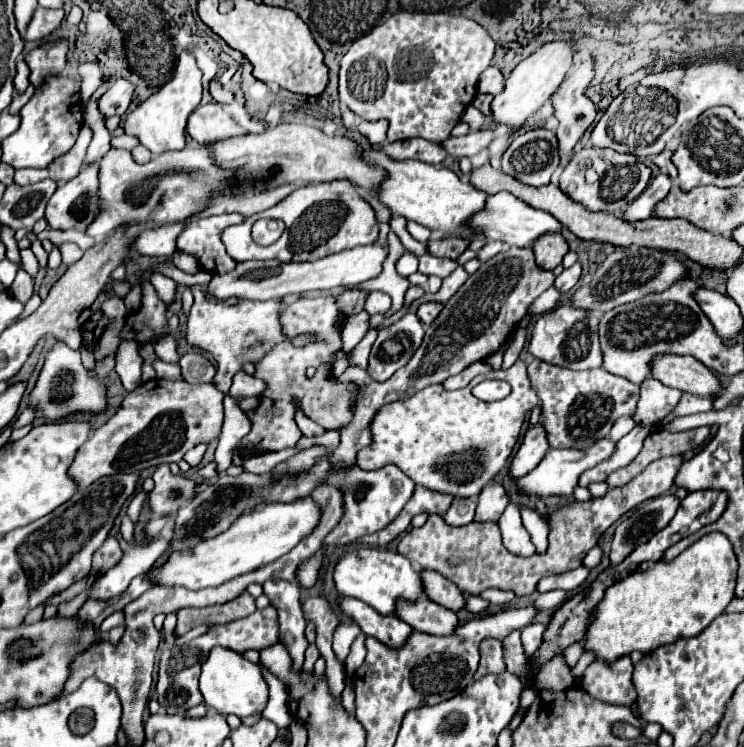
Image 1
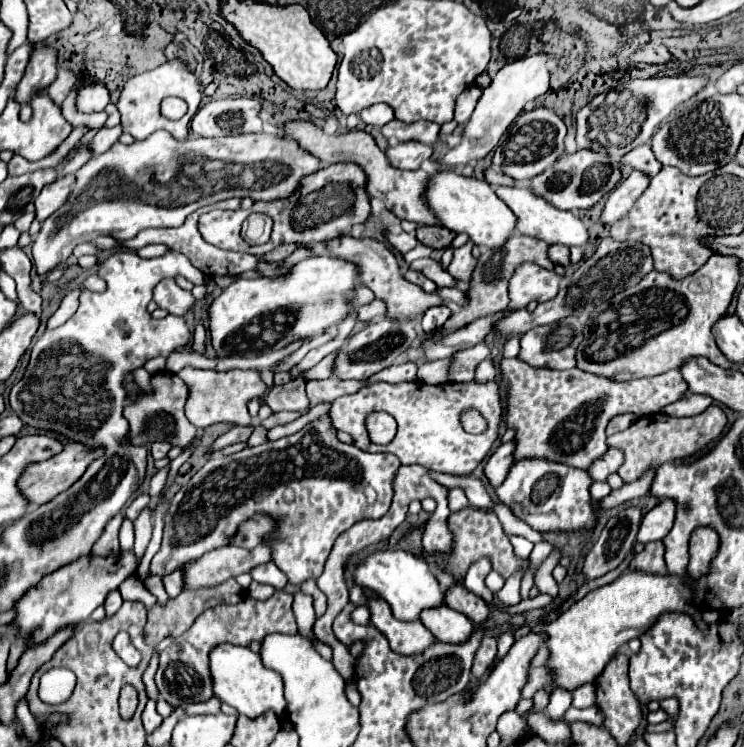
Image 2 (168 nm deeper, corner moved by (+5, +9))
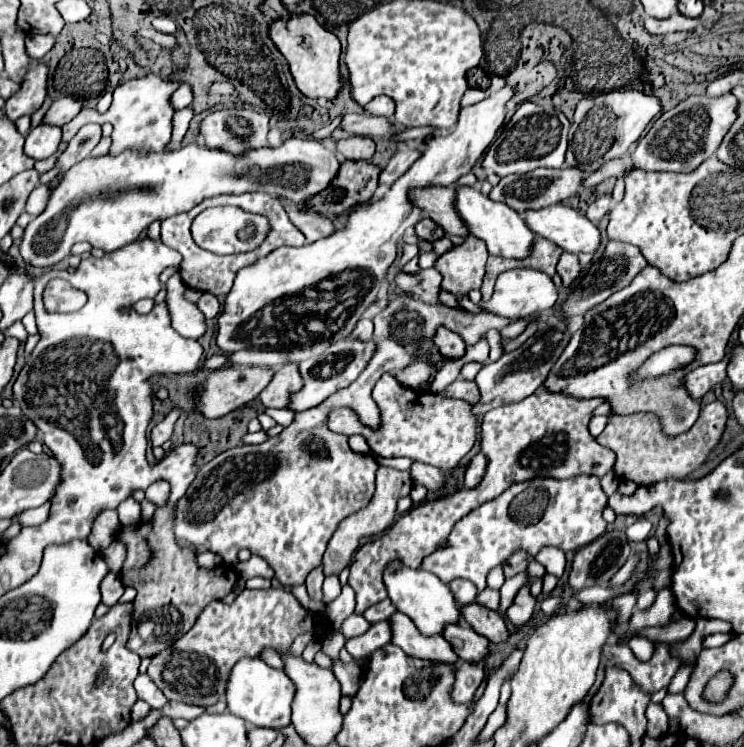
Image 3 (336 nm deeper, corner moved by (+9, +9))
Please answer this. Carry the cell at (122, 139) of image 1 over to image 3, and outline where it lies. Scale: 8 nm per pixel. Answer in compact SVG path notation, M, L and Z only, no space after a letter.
M88 124L84 126L70 142L68 142L68 148L66 152L60 156L58 160L58 166L62 170L68 170L70 166L78 164L80 160L84 160L86 156L90 156L90 152L96 148L96 144L100 142L102 138L102 128L98 124Z

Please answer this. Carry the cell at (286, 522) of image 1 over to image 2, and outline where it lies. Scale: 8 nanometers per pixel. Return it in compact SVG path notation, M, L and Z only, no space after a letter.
M258 514L258 516L254 516L250 522L246 522L246 524L240 526L240 532L238 532L238 536L232 540L232 544L234 544L234 546L240 546L240 548L246 548L246 550L252 550L252 548L256 548L256 546L262 542L262 538L264 538L268 532L274 530L274 526L276 526L276 524L274 524L268 516Z

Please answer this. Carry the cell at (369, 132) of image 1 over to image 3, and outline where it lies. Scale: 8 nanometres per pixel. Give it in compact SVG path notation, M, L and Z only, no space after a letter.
M376 96L374 100L370 100L364 106L364 110L368 114L372 114L372 116L386 116L386 118L390 118L394 114L394 102L390 98L386 98L386 96Z

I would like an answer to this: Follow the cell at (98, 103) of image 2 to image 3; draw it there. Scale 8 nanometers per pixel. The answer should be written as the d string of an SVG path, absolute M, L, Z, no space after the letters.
M62 96L62 98L58 98L58 100L50 106L44 122L46 122L46 124L64 126L64 124L70 122L82 108L84 108L84 102L82 102L82 100L72 98L72 96Z

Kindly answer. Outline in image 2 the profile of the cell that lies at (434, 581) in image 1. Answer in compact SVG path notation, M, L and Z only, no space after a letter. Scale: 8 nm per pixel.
M452 586L446 592L446 604L456 612L462 612L476 624L486 622L490 616L490 608L486 606L486 602L482 602L482 598L478 598L476 594L468 592L464 586Z

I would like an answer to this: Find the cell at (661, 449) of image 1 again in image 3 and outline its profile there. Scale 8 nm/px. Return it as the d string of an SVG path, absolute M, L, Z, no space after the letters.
M714 400L712 404L702 406L698 420L694 426L678 436L666 436L662 432L662 422L652 412L638 412L630 416L610 416L608 426L604 432L596 438L598 444L614 450L616 454L616 474L622 480L632 480L638 486L660 482L666 478L684 478L698 470L710 456L710 452L716 448L716 444L722 438L724 426L728 420L726 406L720 400Z

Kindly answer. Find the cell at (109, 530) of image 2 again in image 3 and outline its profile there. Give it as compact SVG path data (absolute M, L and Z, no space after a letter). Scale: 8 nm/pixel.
M104 510L104 512L96 518L96 522L94 522L94 526L92 526L92 534L88 536L88 544L90 544L94 550L104 552L104 550L110 546L110 542L116 538L118 530L120 530L118 512L116 512L116 510Z

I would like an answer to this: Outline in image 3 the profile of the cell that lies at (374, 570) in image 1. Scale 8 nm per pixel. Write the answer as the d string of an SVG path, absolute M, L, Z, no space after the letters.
M394 560L384 570L384 584L388 588L388 598L392 600L396 610L404 612L416 624L416 628L422 630L422 634L426 636L440 634L444 624L452 624L460 620L460 608L454 602L450 588L440 578L436 578L436 574L430 574L422 568L414 570L408 568L402 560Z

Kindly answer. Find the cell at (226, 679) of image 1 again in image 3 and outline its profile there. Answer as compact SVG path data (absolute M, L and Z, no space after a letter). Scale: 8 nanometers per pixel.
M242 658L232 666L226 684L226 696L230 712L248 722L250 726L282 728L290 724L290 704L294 698L294 684L284 674L284 670L270 668L260 658Z

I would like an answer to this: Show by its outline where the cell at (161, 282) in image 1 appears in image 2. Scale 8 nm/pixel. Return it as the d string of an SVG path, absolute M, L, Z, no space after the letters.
M166 278L154 288L154 302L168 314L184 318L192 310L196 300L188 290L182 290L174 278Z

